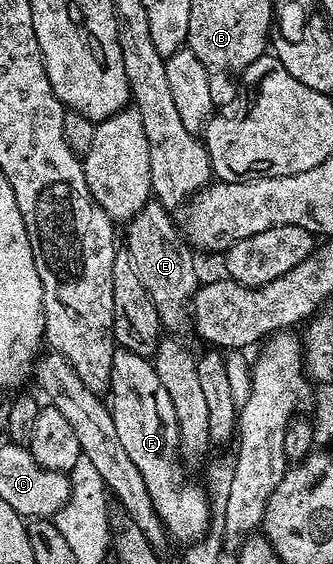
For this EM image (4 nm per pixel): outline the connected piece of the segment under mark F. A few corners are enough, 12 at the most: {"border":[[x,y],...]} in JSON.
{"border":[[118,347],[111,411],[123,450],[177,540],[210,529],[181,492],[175,406],[156,367]]}

